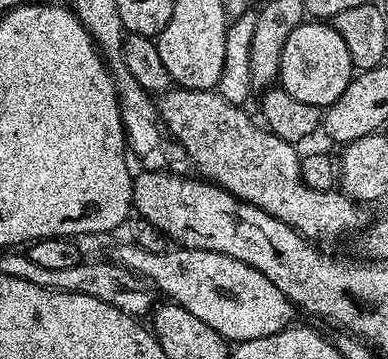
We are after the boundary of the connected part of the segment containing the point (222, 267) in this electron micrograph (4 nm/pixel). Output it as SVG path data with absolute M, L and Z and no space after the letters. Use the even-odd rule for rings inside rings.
M123 245L113 261L143 278L158 292L160 289L168 302L185 307L185 311L197 315L201 323L209 323L228 343L277 335L277 331L288 328L296 320L297 310L288 297L281 295L261 271L229 255L182 247L171 247L168 253L154 253L139 245Z

